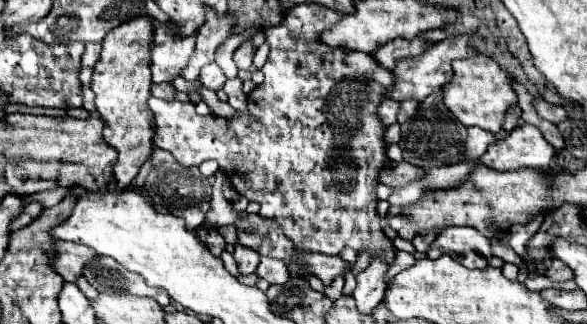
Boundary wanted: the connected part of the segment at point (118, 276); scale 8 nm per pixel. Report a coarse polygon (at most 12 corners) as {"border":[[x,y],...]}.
{"border":[[95,257],[85,279],[101,293],[153,297],[169,305],[165,291],[149,287],[117,261]]}

